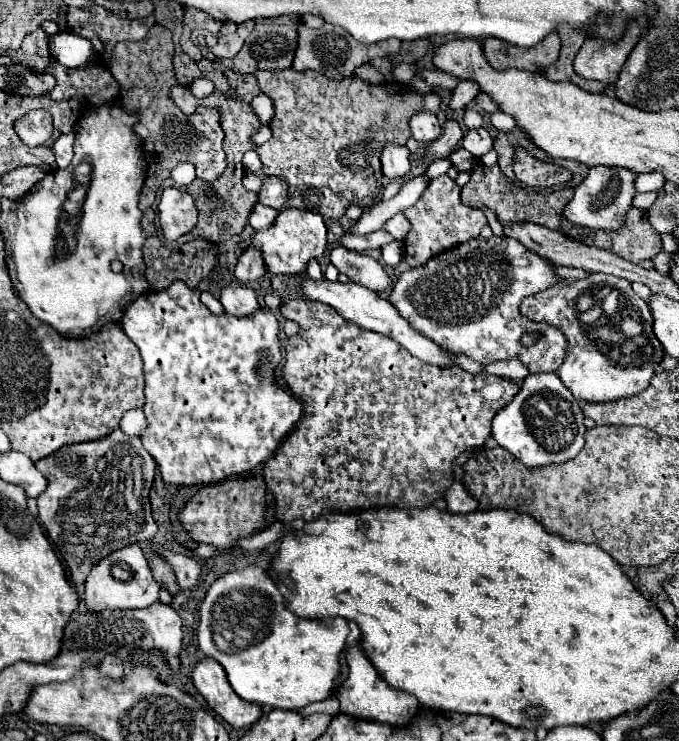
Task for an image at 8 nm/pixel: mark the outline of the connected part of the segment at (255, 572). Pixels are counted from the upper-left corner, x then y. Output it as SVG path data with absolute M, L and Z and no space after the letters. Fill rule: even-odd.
M260 563L260 565L250 565L242 571L230 571L222 577L218 577L206 597L204 597L204 603L200 607L200 625L198 625L198 645L200 649L216 659L222 669L226 671L226 677L228 677L228 683L232 685L234 693L248 701L248 703L256 703L256 705L262 705L262 707L272 707L272 709L290 709L290 711L298 711L302 709L304 705L310 705L314 701L324 701L324 697L328 697L332 693L332 687L334 687L334 679L336 679L336 673L338 673L338 655L340 651L344 649L344 641L346 641L346 635L348 635L348 621L342 619L342 617L324 617L324 619L302 619L302 617L296 617L288 605L286 605L286 599L280 595L280 591L276 589L276 585L272 583L272 579L266 575L266 563Z

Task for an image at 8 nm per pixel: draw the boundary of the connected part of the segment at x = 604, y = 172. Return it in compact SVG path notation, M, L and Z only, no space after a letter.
M596 167L590 169L588 177L574 189L572 201L564 209L564 217L574 227L584 229L602 229L602 231L616 231L624 225L628 211L632 209L632 199L636 195L634 189L636 173L626 169L608 169L608 167Z

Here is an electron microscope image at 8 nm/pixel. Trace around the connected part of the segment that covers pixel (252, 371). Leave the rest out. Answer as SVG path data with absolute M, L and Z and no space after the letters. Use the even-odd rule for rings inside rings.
M176 279L168 289L146 291L132 301L120 325L140 349L144 361L144 415L148 425L140 439L146 451L154 457L166 485L212 485L232 475L252 471L274 455L282 439L300 421L300 401L276 383L274 371L282 361L282 353L278 321L272 311L260 309L256 317L240 319L228 313L212 315L200 301L198 289Z

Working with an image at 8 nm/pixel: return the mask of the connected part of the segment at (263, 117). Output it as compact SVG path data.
M260 93L258 97L254 97L252 99L252 107L254 107L254 111L258 113L258 117L260 117L260 121L262 121L262 125L266 123L270 123L270 119L272 119L272 113L274 113L274 105L272 105L272 99L270 97L266 97L264 93Z

